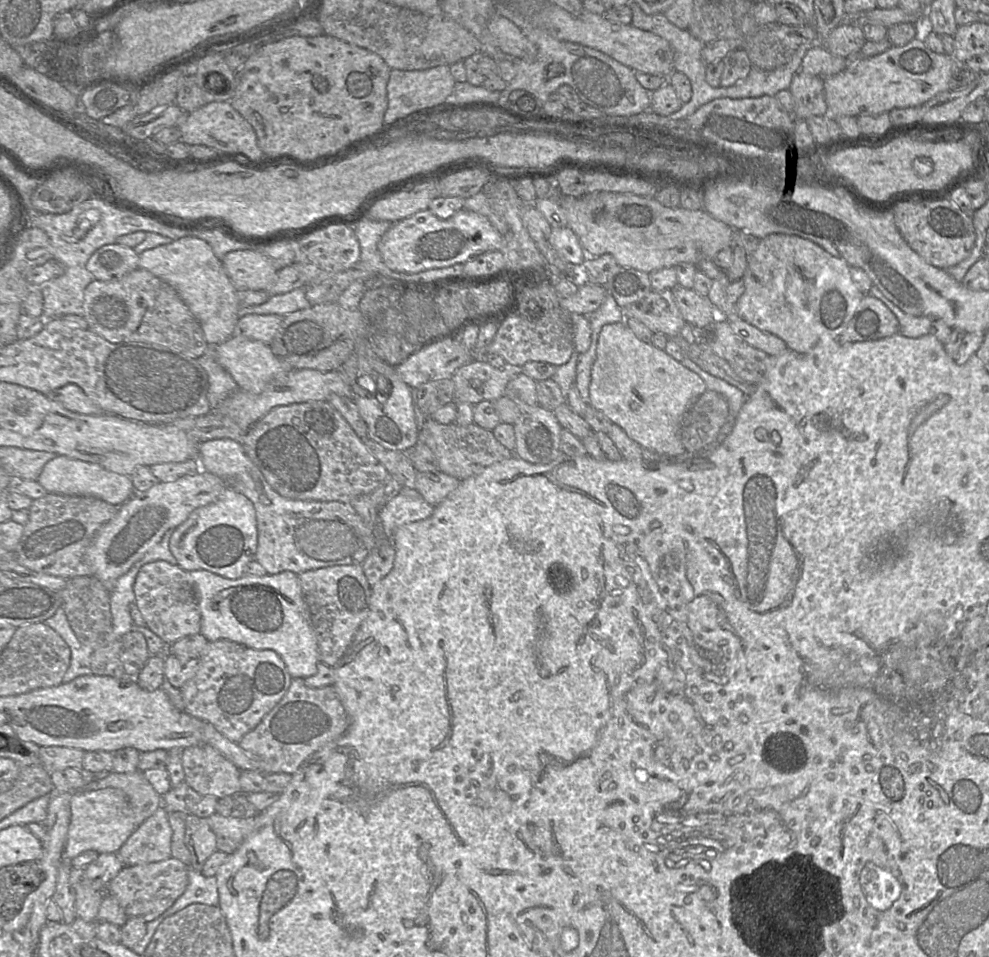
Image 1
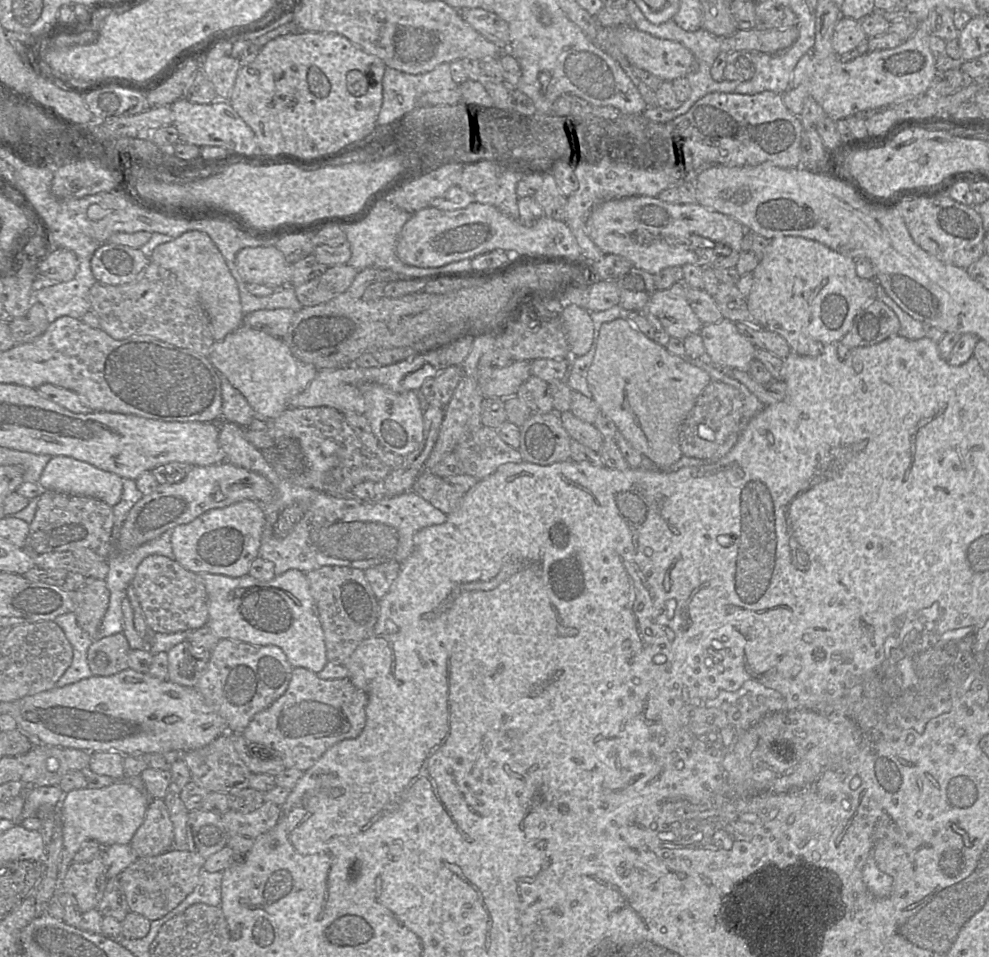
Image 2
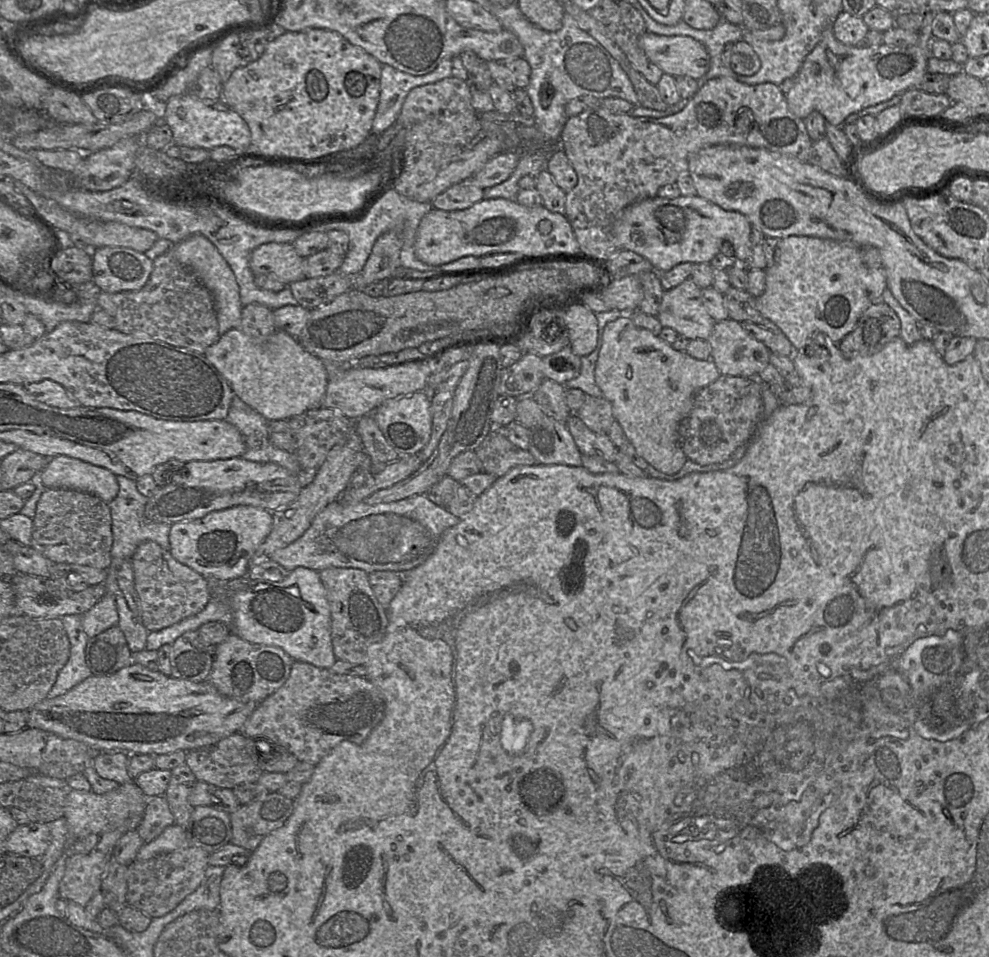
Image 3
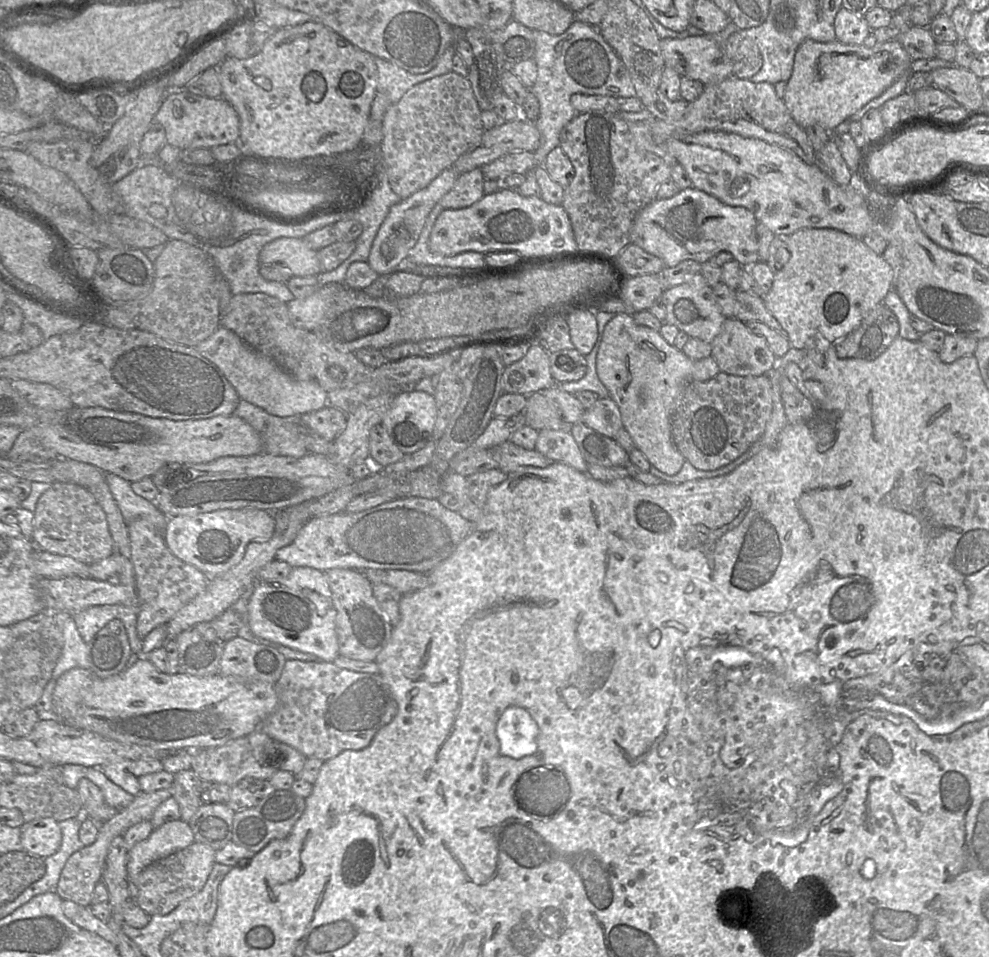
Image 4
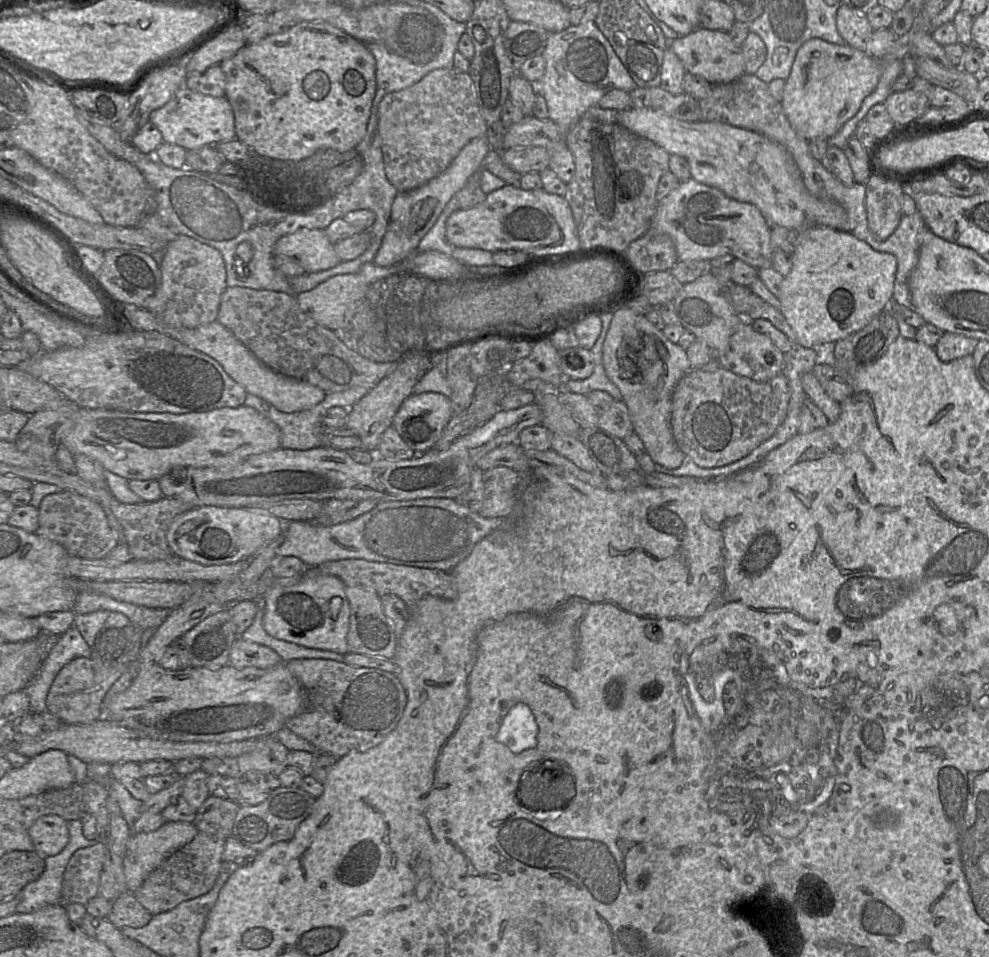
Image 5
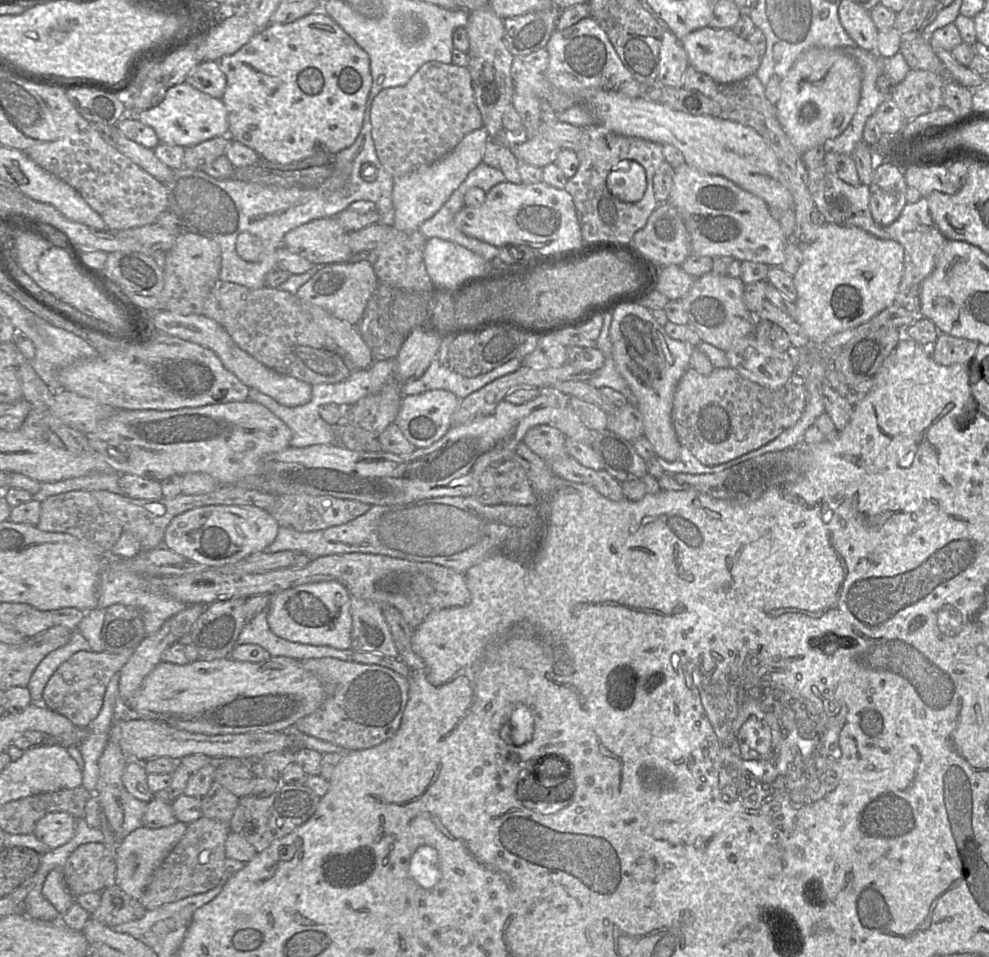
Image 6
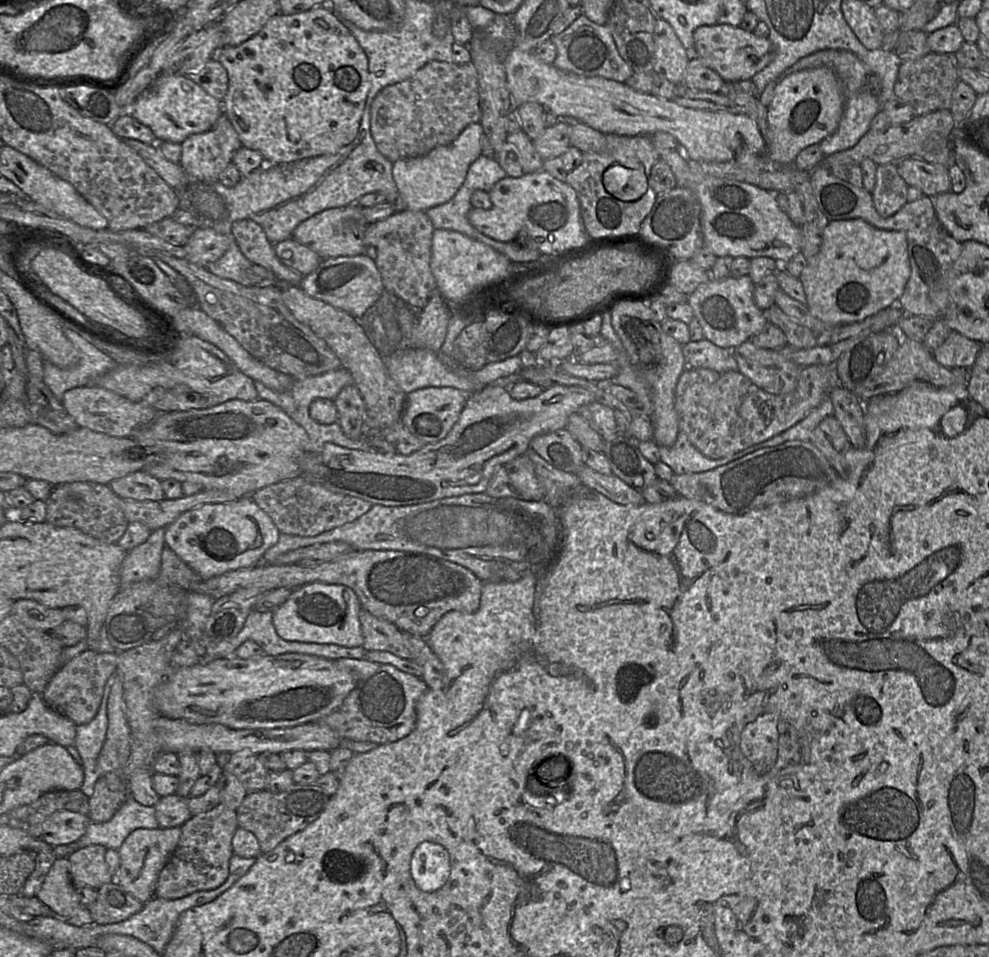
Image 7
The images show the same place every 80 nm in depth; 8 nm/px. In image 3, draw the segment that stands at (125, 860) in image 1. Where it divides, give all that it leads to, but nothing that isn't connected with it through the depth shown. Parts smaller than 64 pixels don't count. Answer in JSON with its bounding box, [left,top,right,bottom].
[137,795,175,844]

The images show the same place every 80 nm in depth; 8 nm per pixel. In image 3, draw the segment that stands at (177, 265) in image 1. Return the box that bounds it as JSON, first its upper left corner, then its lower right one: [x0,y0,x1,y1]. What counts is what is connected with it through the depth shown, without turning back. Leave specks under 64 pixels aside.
[174,234,243,336]

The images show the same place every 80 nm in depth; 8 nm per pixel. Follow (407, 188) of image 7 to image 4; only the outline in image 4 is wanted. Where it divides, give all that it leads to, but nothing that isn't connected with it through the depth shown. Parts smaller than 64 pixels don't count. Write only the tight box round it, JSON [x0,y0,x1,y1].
[367,167,459,275]

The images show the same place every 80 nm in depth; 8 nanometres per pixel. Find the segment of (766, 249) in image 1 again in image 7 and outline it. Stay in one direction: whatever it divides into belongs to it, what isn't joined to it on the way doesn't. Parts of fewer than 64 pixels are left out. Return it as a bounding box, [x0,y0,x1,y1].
[799,218,910,326]

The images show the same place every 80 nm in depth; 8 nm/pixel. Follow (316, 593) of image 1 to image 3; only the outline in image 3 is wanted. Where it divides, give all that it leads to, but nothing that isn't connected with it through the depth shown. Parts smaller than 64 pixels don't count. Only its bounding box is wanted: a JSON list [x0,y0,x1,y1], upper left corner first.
[319,567,388,664]

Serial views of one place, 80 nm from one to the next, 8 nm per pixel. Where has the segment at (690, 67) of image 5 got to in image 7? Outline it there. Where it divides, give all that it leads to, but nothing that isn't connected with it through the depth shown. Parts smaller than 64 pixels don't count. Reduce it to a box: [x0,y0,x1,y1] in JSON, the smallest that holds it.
[692,24,773,82]

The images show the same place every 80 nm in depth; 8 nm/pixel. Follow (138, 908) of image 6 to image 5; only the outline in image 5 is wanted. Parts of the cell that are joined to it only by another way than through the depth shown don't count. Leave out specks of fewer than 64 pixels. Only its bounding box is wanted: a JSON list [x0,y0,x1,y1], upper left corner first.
[107,892,151,929]

